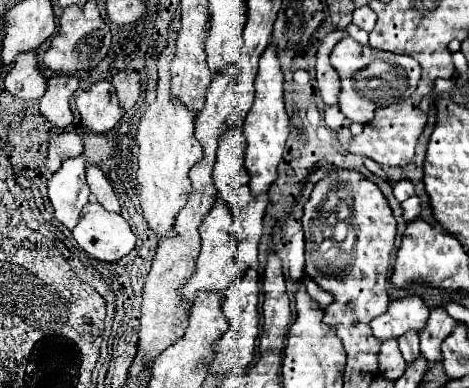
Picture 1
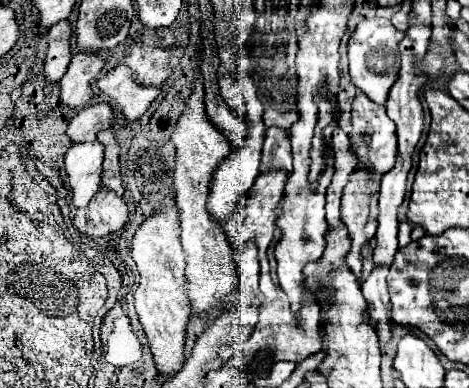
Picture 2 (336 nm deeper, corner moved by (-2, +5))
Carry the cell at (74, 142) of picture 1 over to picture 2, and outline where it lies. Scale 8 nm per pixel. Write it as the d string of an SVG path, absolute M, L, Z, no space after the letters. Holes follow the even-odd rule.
M107 102L91 104L71 118L67 134L73 142L93 142L97 138L97 132L111 128L113 122L113 108Z

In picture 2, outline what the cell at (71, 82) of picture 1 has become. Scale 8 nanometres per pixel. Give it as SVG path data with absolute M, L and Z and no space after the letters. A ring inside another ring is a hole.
M79 52L73 56L65 76L61 78L61 102L77 108L87 106L95 96L93 86L105 66L105 60L95 52Z

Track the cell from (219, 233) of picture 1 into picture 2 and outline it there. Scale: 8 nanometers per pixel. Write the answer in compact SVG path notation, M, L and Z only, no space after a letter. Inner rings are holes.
M245 76L241 80L241 86L243 86L243 98L245 98L245 104L247 104L247 128L249 128L249 138L245 140L243 148L239 152L229 152L229 156L221 162L217 174L213 174L213 180L211 180L211 186L209 186L209 198L207 198L207 208L209 212L213 214L215 220L219 222L225 222L239 206L239 200L241 196L253 186L253 180L257 178L259 174L259 162L261 162L261 146L263 146L263 132L265 132L265 124L263 124L263 104L259 102L257 98L257 88L253 84L253 80L249 76Z

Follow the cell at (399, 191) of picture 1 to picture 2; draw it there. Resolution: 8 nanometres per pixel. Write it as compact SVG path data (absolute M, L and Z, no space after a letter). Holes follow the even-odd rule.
M375 268L367 282L363 282L363 296L373 306L373 318L377 320L379 340L385 346L391 338L389 332L389 292L387 292L387 272L389 268Z

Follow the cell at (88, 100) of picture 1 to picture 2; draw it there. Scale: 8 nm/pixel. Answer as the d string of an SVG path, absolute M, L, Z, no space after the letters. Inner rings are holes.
M119 64L103 78L99 78L97 88L125 114L127 120L137 120L143 116L153 100L161 94L157 86L143 86L135 82L133 72L125 64Z

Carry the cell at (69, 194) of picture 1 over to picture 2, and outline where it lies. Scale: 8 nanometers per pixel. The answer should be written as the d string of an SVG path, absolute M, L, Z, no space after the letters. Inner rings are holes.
M97 140L73 144L65 154L65 170L77 208L87 206L101 186L103 154L104 146Z

